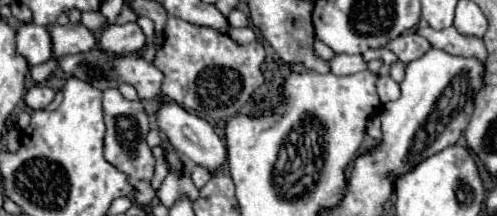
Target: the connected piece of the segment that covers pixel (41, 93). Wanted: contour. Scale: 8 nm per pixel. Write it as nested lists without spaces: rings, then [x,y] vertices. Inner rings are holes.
[[[35,85],[27,91],[25,95],[25,103],[31,107],[31,109],[45,109],[51,101],[53,101],[55,93],[53,89],[45,87],[45,85]]]

